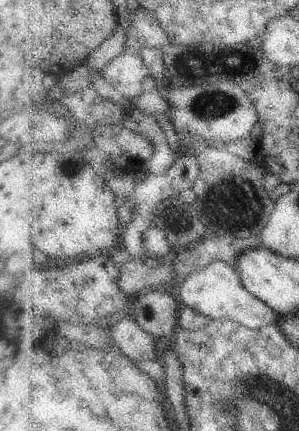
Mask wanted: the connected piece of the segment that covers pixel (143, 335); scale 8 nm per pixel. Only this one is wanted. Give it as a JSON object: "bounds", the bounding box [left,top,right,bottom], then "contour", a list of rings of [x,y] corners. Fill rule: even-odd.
{"bounds":[112,315,157,360],"contour":[[[132,315],[114,326],[112,342],[117,342],[123,352],[135,360],[157,360],[157,338],[153,338],[153,334],[149,334]]]}

